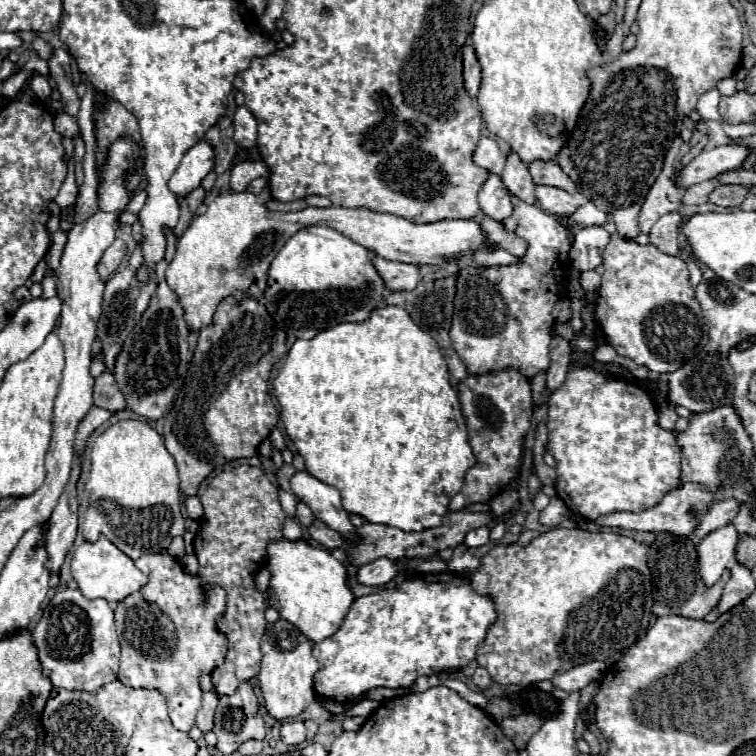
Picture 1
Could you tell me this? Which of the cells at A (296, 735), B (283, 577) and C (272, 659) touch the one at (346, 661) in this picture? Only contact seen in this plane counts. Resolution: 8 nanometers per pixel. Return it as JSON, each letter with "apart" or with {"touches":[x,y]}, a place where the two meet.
{"A":"apart","B":{"touches":[339,625]},"C":{"touches":[316,672]}}

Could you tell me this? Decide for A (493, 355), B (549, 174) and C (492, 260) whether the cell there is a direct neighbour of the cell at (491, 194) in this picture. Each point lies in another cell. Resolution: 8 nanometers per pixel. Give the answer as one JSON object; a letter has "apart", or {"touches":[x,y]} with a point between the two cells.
{"A":{"touches":[512,209]},"B":"apart","C":"apart"}

